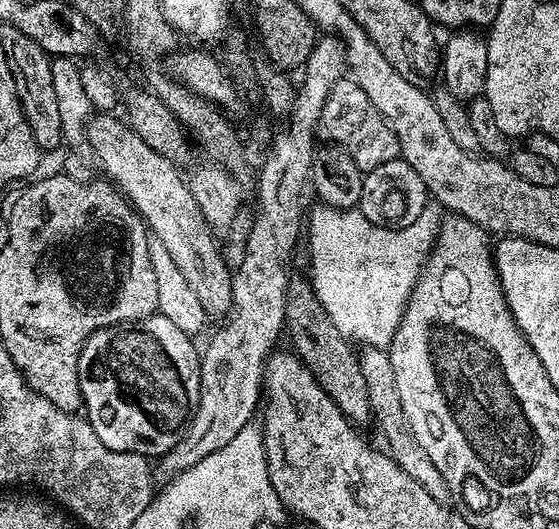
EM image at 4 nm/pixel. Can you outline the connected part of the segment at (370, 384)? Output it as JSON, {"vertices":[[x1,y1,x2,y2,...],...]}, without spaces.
{"vertices":[[362,347,357,361,359,370,363,374,363,382,367,382,367,398,371,398,373,424,381,431,381,436,385,439,386,446,384,445,384,447,387,449,388,456,397,463,399,470,403,470,403,474,407,474,423,490,427,490,427,494,431,494,431,498,435,498,435,502,448,505,451,500,449,484,446,483,443,474,439,474,435,462,431,462,431,458,427,458,423,446,419,446,415,434,409,428,407,418,403,414,403,402,399,402,399,389,395,386,395,374,389,361,388,351]]}

